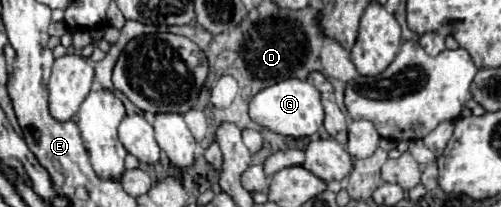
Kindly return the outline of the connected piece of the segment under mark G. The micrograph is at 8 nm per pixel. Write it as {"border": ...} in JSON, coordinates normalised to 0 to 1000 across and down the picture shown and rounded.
{"border":[[[567,382],[547,401],[499,478],[499,565],[515,604],[579,662],[619,662],[627,652],[647,585],[647,527],[639,498],[639,449],[619,391],[603,382]]]}

